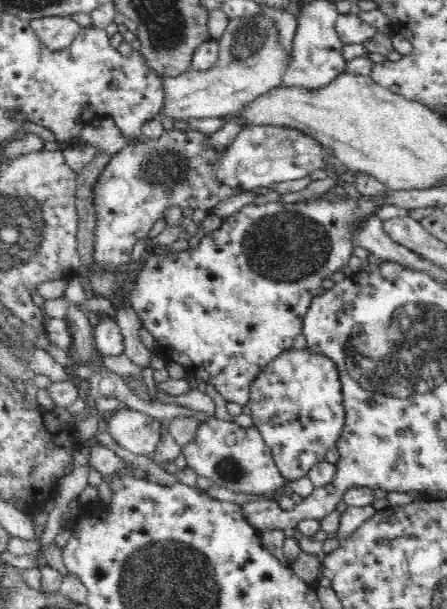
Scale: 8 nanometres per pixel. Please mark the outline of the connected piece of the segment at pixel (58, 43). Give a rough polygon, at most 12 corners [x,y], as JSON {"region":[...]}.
{"region":[[65,16],[32,19],[46,48],[70,47],[84,29]]}

